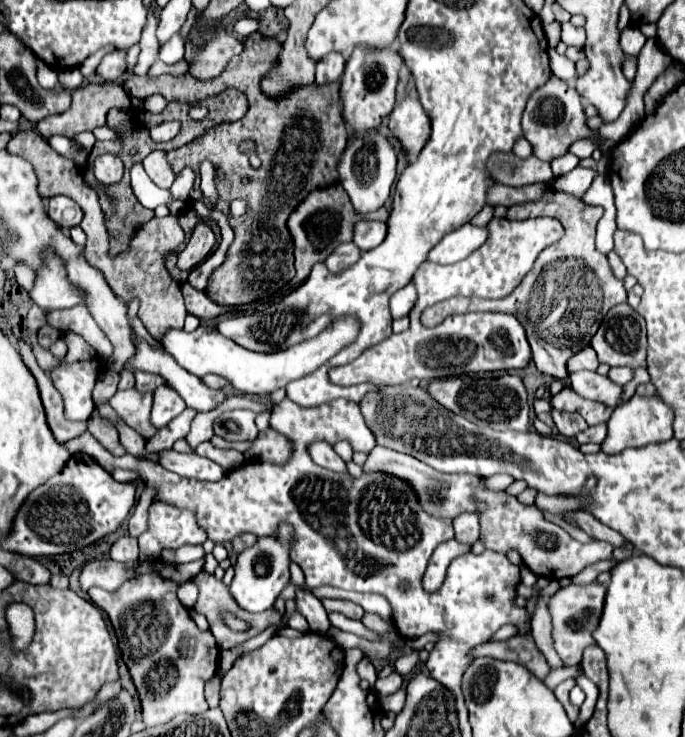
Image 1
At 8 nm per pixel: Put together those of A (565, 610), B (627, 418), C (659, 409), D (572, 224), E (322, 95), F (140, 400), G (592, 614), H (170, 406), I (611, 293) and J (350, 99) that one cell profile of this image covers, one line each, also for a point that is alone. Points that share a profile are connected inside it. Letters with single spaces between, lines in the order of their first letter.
A G
B C
D I
E
F
H
J

